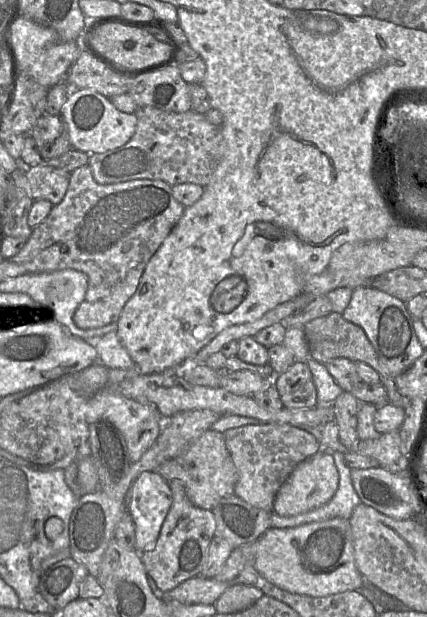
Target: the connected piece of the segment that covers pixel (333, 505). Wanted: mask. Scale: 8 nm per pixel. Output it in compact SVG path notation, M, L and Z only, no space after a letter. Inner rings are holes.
M332 451L332 456L339 473L339 486L333 498L317 509L295 516L286 517L273 513L270 519L271 528L291 528L334 518L350 518L361 500L353 487L351 469L344 461L343 451Z

